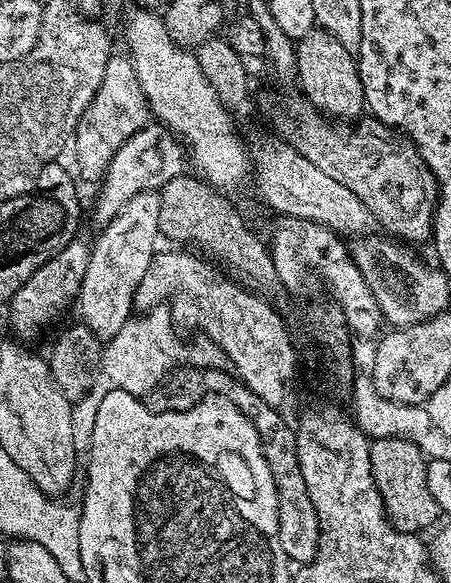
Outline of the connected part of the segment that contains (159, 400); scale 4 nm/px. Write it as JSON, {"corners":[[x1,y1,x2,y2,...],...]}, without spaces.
{"corners":[[183,366,177,372,178,387,159,385,144,396,148,409,153,411,188,411,202,402,208,395,219,395,227,399,258,431,262,442,262,452,268,461,268,469,274,478,278,494,278,532,280,546,284,548,287,560,294,565,305,565,316,557,316,549,320,541,320,521,316,517,316,508,312,505,312,497,308,497,308,485,304,485,304,473,300,473,300,457,296,453,296,431,286,424,286,419,279,408,268,405,264,397,256,397,252,389,229,370,222,371,218,367]]}

